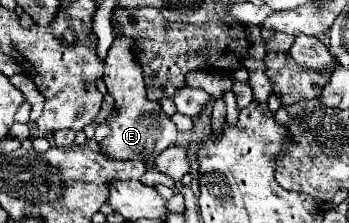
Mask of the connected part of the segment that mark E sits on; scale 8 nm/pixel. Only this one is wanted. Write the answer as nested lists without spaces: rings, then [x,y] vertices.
[[[116,37],[112,49],[108,51],[108,57],[104,61],[104,83],[108,87],[108,93],[114,97],[114,109],[116,115],[108,121],[110,133],[108,137],[102,141],[102,151],[112,157],[112,159],[136,159],[140,157],[142,161],[150,161],[156,159],[166,147],[176,143],[178,137],[178,129],[176,125],[170,121],[170,117],[162,111],[160,103],[150,101],[146,97],[146,89],[144,89],[144,81],[142,81],[142,73],[140,73],[140,65],[136,65],[136,61],[132,61],[132,53],[128,53],[128,41],[124,41],[124,37]]]

